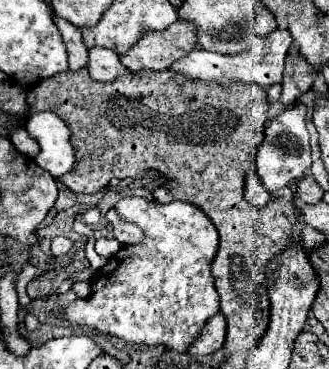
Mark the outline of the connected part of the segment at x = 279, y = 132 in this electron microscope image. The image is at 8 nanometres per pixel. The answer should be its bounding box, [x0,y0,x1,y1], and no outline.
[255,105,311,193]

